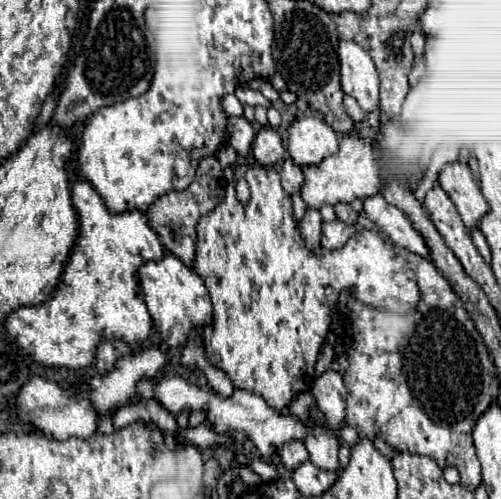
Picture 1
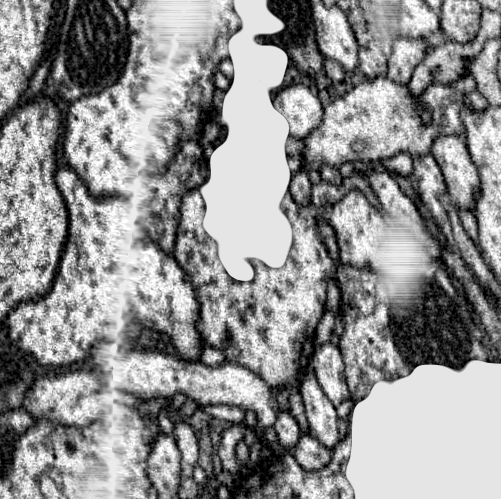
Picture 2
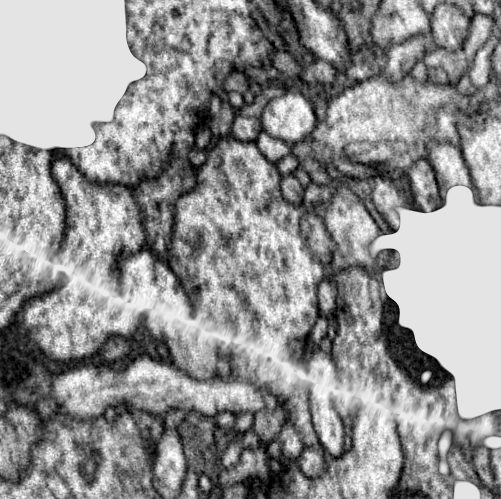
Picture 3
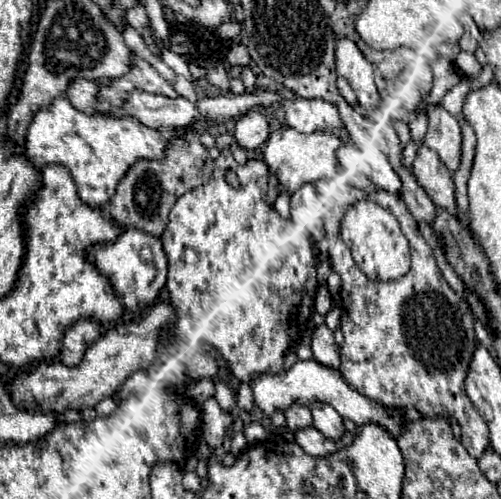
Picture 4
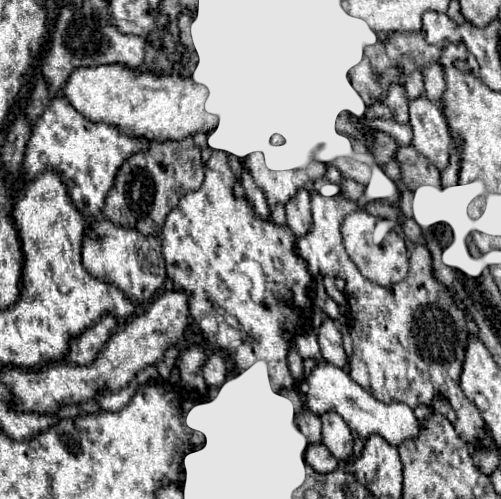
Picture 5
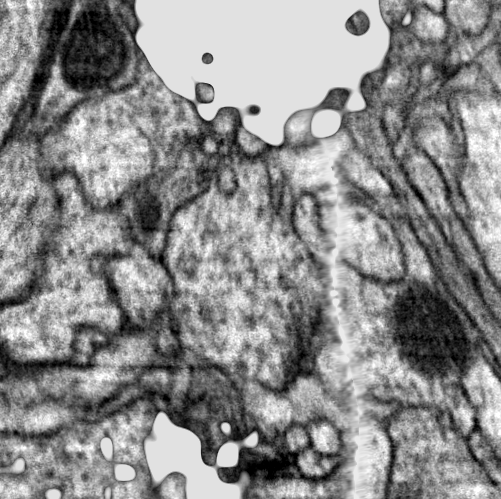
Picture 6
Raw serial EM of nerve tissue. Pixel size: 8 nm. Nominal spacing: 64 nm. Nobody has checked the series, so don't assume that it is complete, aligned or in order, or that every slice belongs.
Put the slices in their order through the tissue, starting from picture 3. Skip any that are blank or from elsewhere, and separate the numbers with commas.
3, 2, 1, 6, 4, 5

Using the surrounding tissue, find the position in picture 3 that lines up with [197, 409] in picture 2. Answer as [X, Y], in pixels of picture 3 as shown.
[203, 418]

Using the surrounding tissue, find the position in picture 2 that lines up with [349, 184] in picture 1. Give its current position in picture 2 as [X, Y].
[338, 150]

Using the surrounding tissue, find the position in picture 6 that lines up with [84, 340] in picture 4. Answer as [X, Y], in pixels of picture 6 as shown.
[92, 343]

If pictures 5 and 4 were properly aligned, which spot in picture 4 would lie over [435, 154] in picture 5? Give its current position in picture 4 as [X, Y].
[444, 150]

